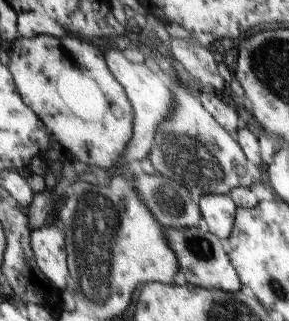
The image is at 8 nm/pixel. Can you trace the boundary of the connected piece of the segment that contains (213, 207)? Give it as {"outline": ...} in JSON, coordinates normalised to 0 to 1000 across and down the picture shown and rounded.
{"outline":[[[723,604],[689,620],[699,682],[720,717],[779,751],[806,713],[824,645],[796,604]]]}

